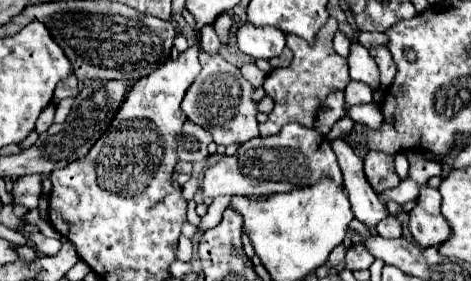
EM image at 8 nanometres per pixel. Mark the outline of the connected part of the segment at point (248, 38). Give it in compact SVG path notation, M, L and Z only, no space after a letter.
M246 23L236 33L238 49L254 59L272 59L286 47L286 35L278 27L256 27Z

